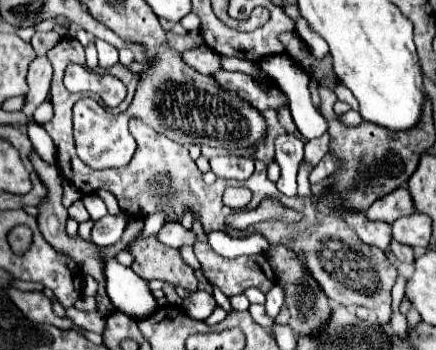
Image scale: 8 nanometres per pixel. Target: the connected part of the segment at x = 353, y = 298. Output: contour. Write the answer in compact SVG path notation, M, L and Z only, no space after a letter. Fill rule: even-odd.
M256 160L256 170L254 174L238 182L238 186L246 186L252 192L252 208L258 208L258 204L266 198L278 200L282 206L298 210L304 214L304 220L298 224L288 224L288 222L262 222L262 226L254 226L254 232L260 230L270 244L286 244L294 248L300 258L304 260L308 272L322 284L322 290L330 296L332 302L340 306L366 306L368 310L376 312L378 324L390 324L392 318L392 296L390 290L396 284L398 270L394 264L388 262L386 254L378 248L370 248L368 244L362 244L358 240L356 232L340 218L334 216L322 216L316 212L314 204L310 198L288 198L282 196L276 190L276 184L266 178L266 162Z

